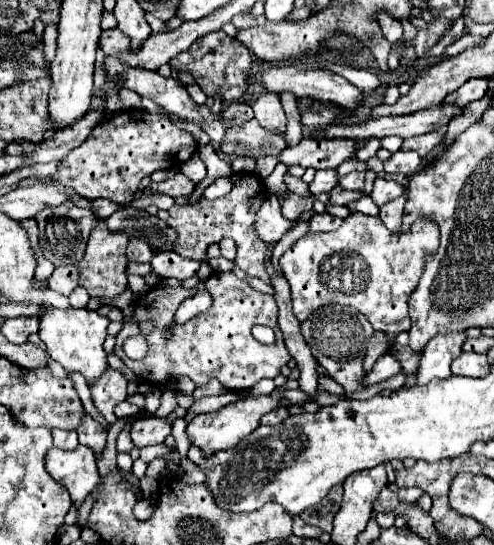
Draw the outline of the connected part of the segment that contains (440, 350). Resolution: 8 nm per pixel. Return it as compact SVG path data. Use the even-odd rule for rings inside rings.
M459 331L457 335L437 335L437 339L431 339L421 355L417 385L427 385L433 379L447 379L451 375L453 355L461 353L465 339L467 331Z

